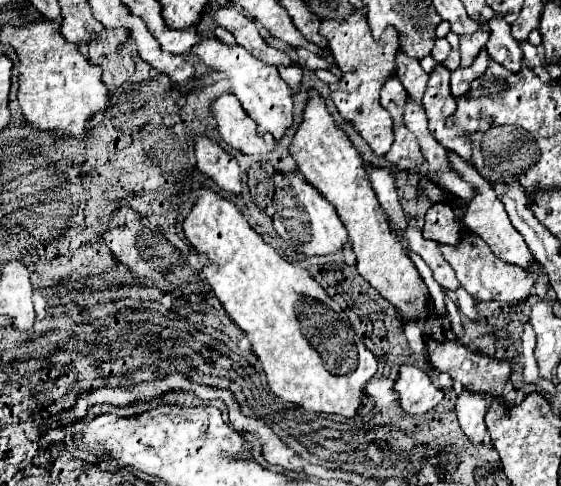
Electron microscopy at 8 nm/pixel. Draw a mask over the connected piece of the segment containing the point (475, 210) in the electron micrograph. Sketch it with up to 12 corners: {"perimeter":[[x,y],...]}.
{"perimeter":[[458,156],[478,188],[462,218],[500,260],[537,269],[490,184]]}

